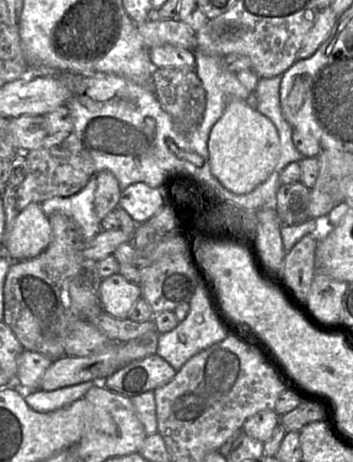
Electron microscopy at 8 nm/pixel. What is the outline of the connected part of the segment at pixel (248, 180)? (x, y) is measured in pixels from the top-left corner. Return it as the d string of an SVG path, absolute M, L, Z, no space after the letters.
M233 98L229 100L222 116L211 130L208 150L212 174L225 188L234 193L243 194L253 191L273 172L280 154L280 139L270 119L251 107L246 100Z

